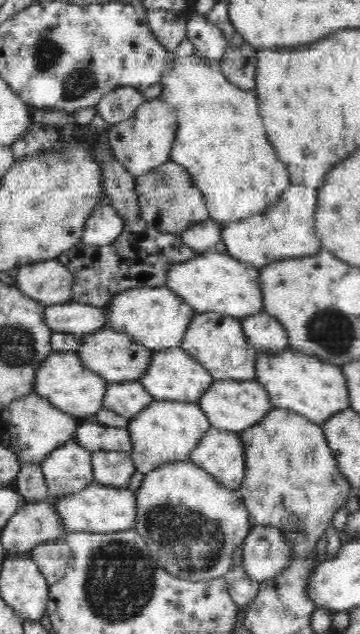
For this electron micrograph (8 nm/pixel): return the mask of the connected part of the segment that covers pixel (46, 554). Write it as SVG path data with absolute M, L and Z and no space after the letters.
M64 538L37 545L29 552L50 586L65 575L71 551Z

